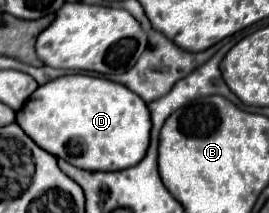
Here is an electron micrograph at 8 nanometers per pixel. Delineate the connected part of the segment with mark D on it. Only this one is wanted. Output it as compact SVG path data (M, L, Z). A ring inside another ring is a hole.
M69 74L39 86L17 112L17 124L53 156L91 172L125 170L137 164L149 148L151 114L147 104L123 84Z

